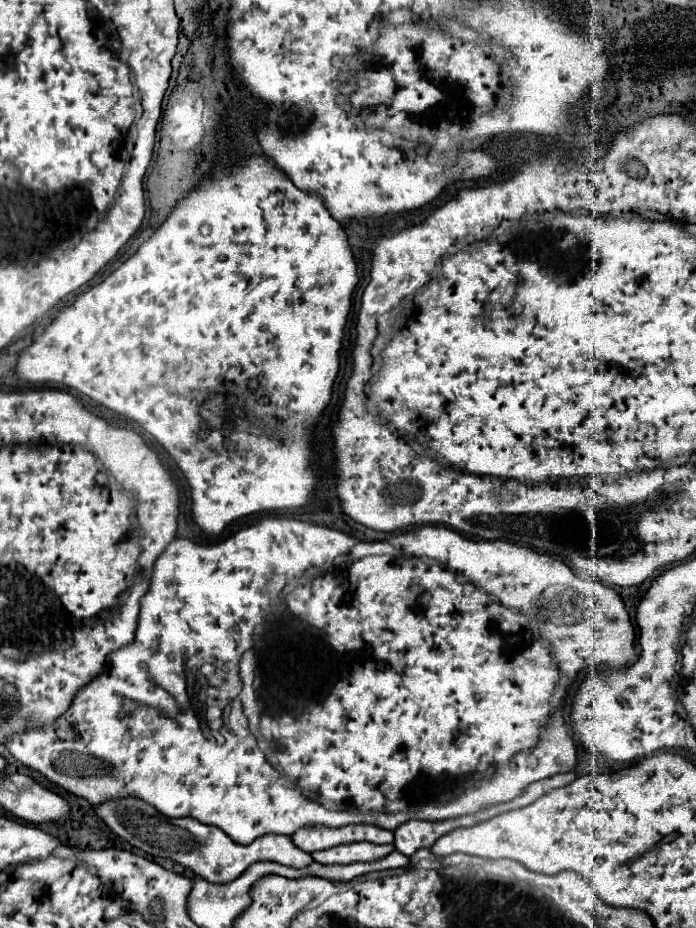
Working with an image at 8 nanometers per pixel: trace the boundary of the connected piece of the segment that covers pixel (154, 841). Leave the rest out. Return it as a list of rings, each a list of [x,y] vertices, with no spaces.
[[[116,799],[104,803],[96,807],[96,815],[132,847],[138,847],[152,857],[166,857],[178,865],[184,865],[192,869],[196,877],[202,877],[210,883],[230,883],[238,879],[250,865],[260,861],[274,861],[294,869],[308,867],[314,861],[308,853],[296,849],[290,837],[260,837],[252,841],[252,845],[236,845],[218,827],[198,823],[190,817],[168,819],[140,799]]]

